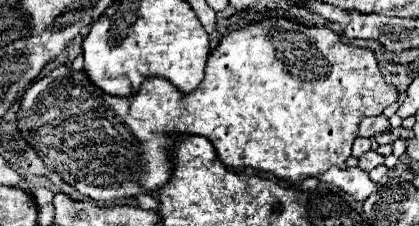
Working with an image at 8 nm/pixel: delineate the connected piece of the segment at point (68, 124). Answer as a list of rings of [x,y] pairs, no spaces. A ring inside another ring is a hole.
[[[269,18],[227,32],[207,60],[201,86],[191,94],[177,92],[165,78],[149,78],[135,96],[109,96],[103,90],[97,90],[83,72],[59,66],[43,80],[33,82],[25,92],[17,126],[31,144],[45,138],[39,152],[43,154],[45,164],[67,184],[75,186],[91,200],[111,202],[135,198],[145,192],[159,192],[173,174],[171,150],[175,138],[183,134],[197,134],[211,140],[219,160],[229,168],[271,172],[293,184],[319,176],[331,166],[343,170],[351,156],[361,118],[383,114],[397,98],[397,90],[381,76],[371,50],[341,42],[341,38],[325,26],[307,28],[285,18]],[[47,138],[59,138],[55,152],[53,148],[47,148]]]

